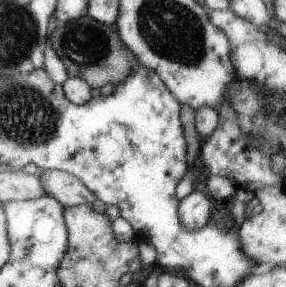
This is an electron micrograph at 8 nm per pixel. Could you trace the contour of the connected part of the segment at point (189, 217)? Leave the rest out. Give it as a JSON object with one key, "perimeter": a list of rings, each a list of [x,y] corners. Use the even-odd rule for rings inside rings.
{"perimeter":[[[193,189],[177,203],[179,222],[188,231],[199,230],[207,224],[210,207],[212,207],[211,199]]]}

